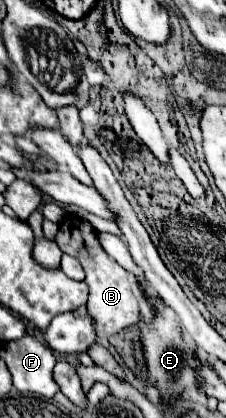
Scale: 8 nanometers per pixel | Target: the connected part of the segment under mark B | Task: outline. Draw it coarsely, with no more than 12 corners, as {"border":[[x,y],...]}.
{"border":[[68,216],[56,244],[78,258],[100,336],[138,324],[130,274]]}

